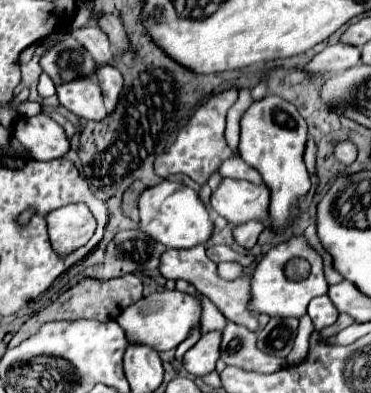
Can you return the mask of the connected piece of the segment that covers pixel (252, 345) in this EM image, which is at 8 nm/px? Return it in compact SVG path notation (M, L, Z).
M228 320L222 334L224 338L222 338L220 358L228 366L238 366L244 370L254 370L254 372L274 372L288 364L286 358L258 352L256 332L250 332L248 328L240 324L234 324Z

